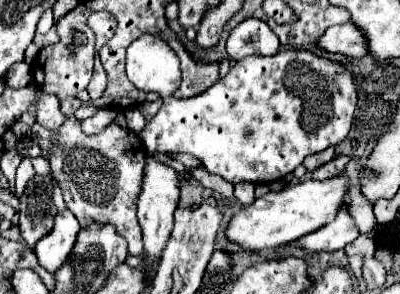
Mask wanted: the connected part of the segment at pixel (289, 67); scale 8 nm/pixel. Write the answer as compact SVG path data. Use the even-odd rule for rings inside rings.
M140 36L128 48L126 56L126 74L128 80L144 92L155 92L162 98L162 106L158 114L148 120L146 128L140 132L140 140L144 142L148 152L164 152L164 154L180 154L188 152L196 156L210 174L222 176L224 180L252 182L252 184L270 184L282 180L292 174L306 156L326 150L328 146L340 144L354 118L358 94L352 82L352 74L338 62L320 58L308 50L292 50L278 52L276 56L248 56L236 62L230 72L218 80L208 92L200 96L178 100L173 93L181 83L180 62L168 44L152 44L150 40L160 40L156 36Z

